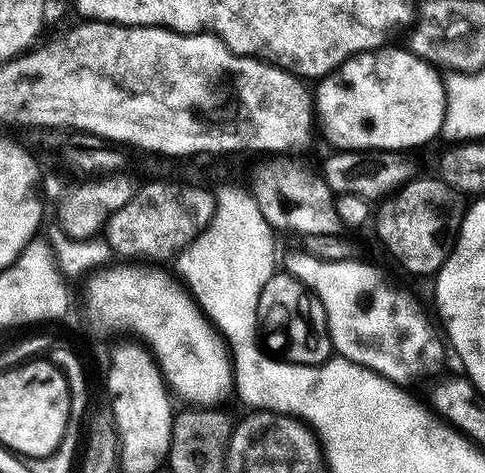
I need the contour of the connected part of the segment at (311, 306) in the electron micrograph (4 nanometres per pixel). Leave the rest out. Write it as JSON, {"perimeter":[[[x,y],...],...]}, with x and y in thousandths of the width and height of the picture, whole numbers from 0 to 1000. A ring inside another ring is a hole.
{"perimeter":[[[571,573],[555,598],[538,607],[538,632],[530,632],[530,674],[534,719],[548,744],[610,776],[639,776],[676,761],[676,740],[658,738],[676,719],[670,658],[656,632],[598,577]]]}

